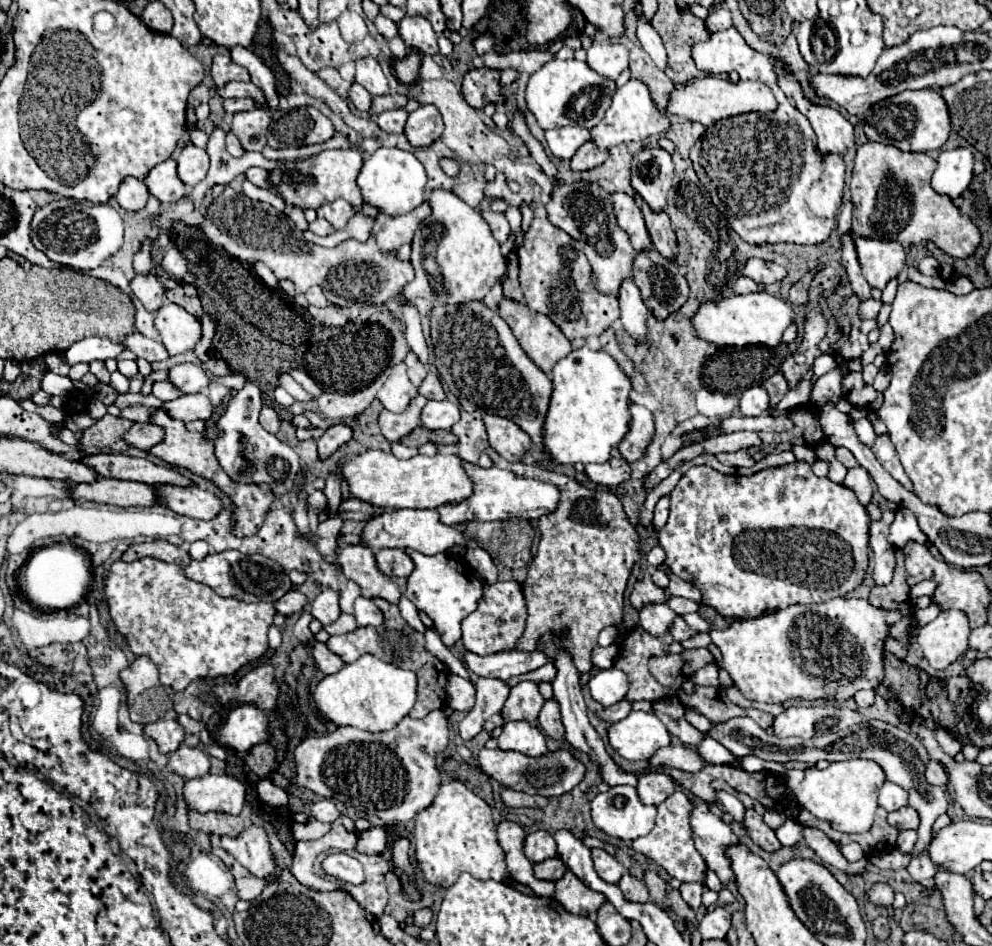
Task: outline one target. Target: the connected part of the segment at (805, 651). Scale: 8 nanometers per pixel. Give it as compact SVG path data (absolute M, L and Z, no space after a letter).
M831 599L813 605L791 605L781 611L765 613L755 619L737 619L723 631L711 631L711 641L721 651L721 661L711 661L701 667L691 679L695 685L719 685L719 671L725 669L737 689L751 701L787 703L793 699L835 699L847 701L859 689L877 689L885 677L883 643L889 627L901 619L899 611L873 607L867 599Z

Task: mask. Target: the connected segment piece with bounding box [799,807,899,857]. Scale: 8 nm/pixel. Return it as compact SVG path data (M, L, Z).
M881 807L877 809L873 827L871 827L867 833L861 833L861 835L845 835L845 833L833 831L825 821L819 821L819 819L811 817L811 813L807 813L807 809L801 809L801 811L799 811L799 823L811 825L811 827L817 827L817 829L825 831L825 835L831 837L831 841L835 841L837 845L857 841L857 843L863 847L863 851L865 851L867 857L895 849L897 835L899 835L899 831L887 823L887 811L881 809Z

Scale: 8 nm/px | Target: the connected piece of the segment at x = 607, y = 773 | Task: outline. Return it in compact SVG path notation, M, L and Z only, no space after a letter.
M553 637L555 639L555 645L557 645L557 657L555 657L555 667L557 667L557 677L553 681L553 701L559 703L559 709L561 709L561 717L563 717L563 725L565 725L565 741L575 747L577 751L589 755L589 759L597 765L599 769L599 775L603 779L603 783L607 783L609 787L615 787L615 785L637 785L637 775L631 773L631 771L621 771L619 765L611 759L611 755L605 751L605 743L603 739L599 737L599 733L593 729L593 725L589 723L589 717L587 717L587 707L585 707L585 701L583 701L583 695L581 695L581 685L579 685L579 671L575 669L573 661L571 661L571 655L561 647L559 643L559 637Z

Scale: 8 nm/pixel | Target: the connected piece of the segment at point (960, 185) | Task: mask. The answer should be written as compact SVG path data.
M965 147L953 151L941 151L937 169L931 177L931 187L949 199L959 197L973 177L973 153Z

